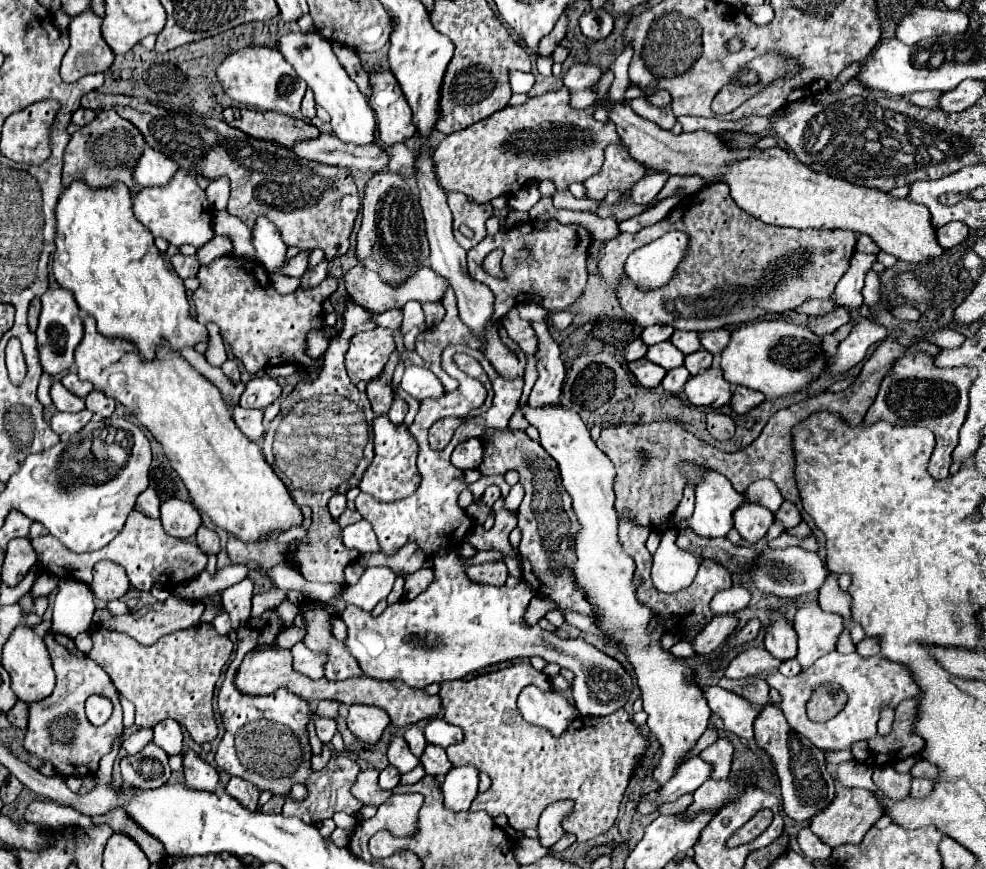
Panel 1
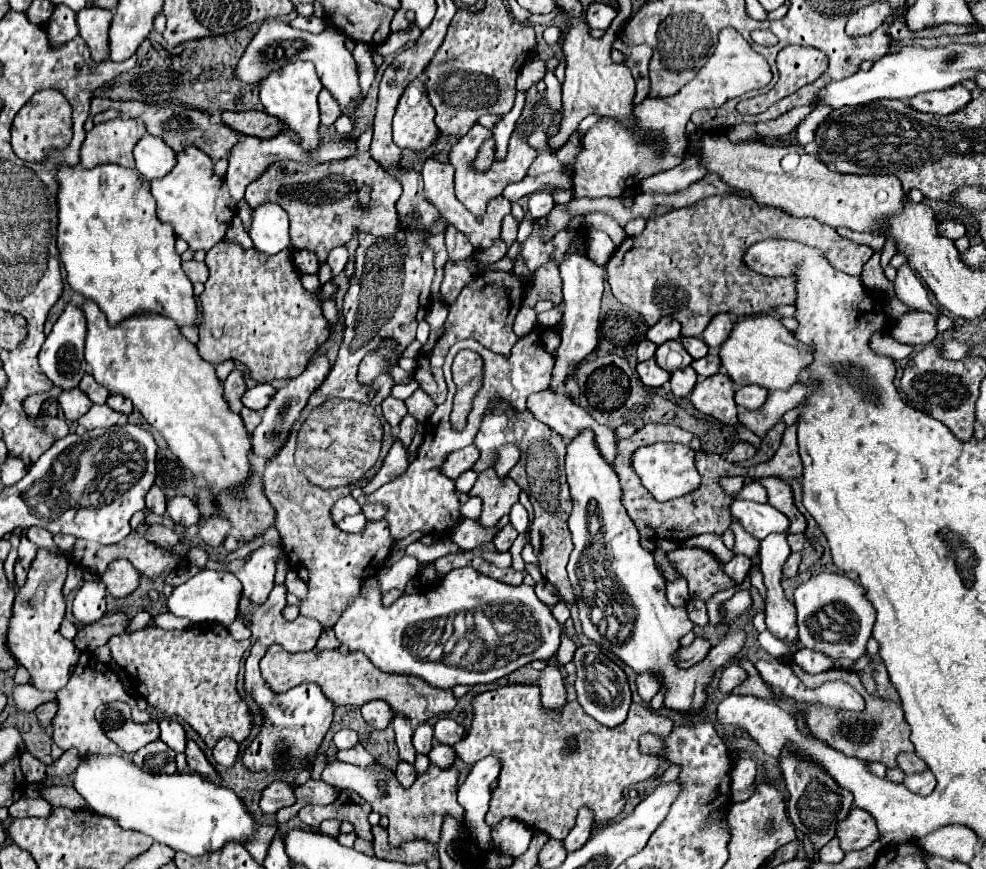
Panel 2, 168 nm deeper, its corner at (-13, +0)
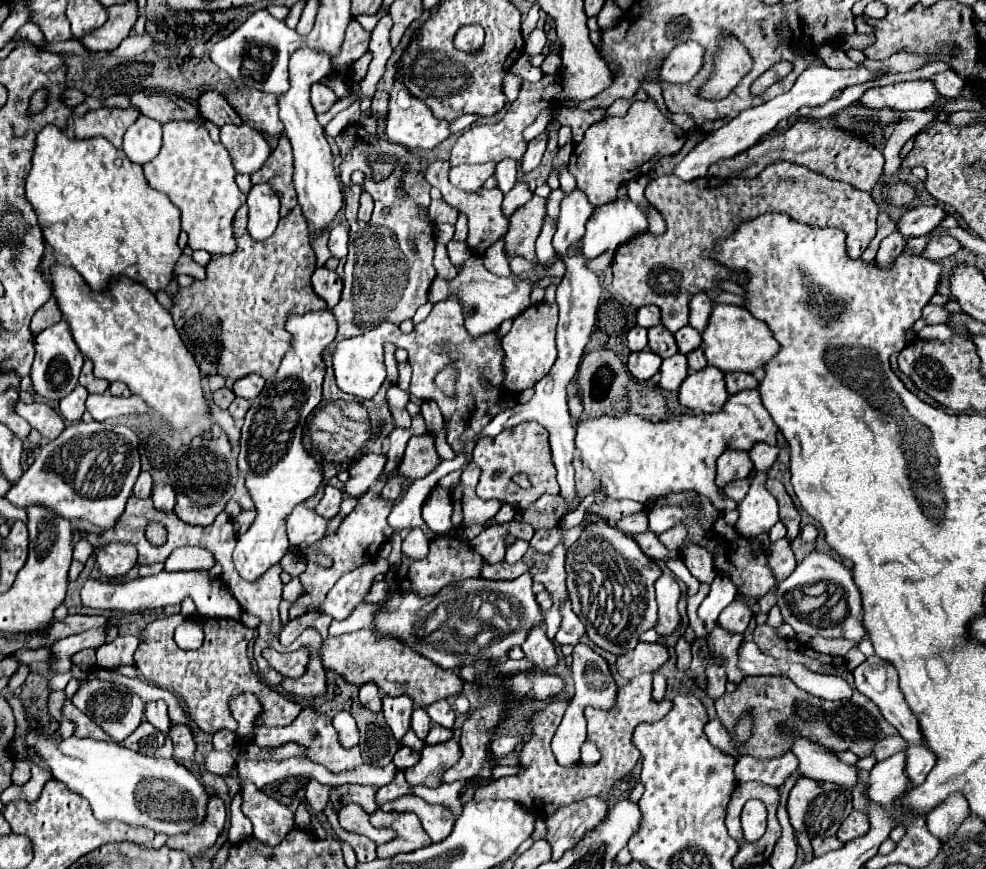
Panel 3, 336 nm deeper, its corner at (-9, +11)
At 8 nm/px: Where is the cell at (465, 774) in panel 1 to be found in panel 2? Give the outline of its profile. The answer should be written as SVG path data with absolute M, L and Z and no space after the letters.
M492 756L478 760L464 782L458 786L458 802L466 812L466 828L470 830L474 842L482 850L492 850L492 838L490 838L490 826L484 822L492 792L490 784L500 774L500 762Z

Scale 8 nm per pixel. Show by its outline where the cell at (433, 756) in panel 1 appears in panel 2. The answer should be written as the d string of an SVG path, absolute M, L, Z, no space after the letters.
M434 744L434 748L430 750L428 754L430 762L438 768L450 768L454 762L456 762L456 752L452 746L446 746L446 744Z

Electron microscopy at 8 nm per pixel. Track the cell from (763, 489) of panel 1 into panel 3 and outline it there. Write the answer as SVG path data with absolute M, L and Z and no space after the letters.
M738 479L738 481L732 481L732 483L726 485L726 495L728 495L730 499L734 499L736 503L740 503L740 501L746 497L748 489L750 489L748 479Z

